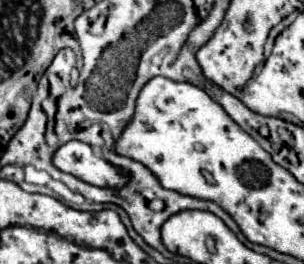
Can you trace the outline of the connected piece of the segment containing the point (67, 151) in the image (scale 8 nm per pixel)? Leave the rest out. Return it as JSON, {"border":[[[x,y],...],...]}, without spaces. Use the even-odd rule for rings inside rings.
{"border":[[[70,141],[62,145],[54,153],[54,165],[86,183],[104,187],[104,185],[120,185],[124,177],[120,177],[120,169],[108,165],[102,157],[94,155],[92,147],[82,141]]]}

